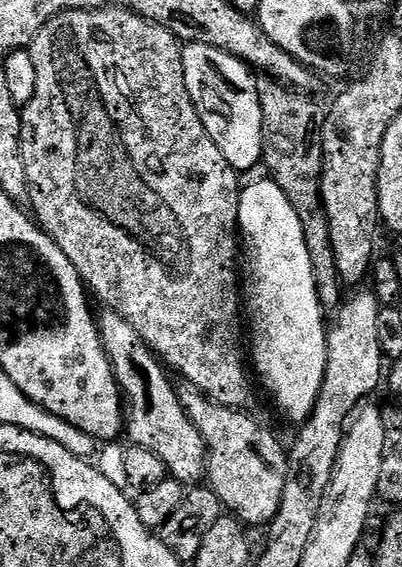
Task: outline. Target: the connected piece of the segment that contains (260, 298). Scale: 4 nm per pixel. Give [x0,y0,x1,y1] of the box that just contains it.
[238,177,328,425]

